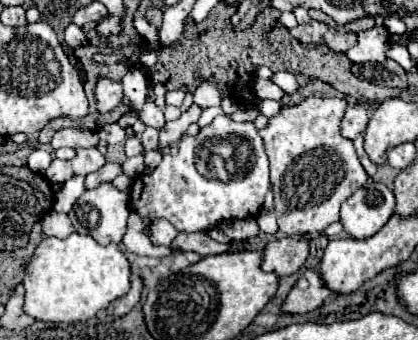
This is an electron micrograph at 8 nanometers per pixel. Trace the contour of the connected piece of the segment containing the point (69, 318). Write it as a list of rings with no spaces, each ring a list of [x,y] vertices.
[[[73,232],[67,238],[45,238],[25,266],[23,312],[41,322],[73,324],[93,318],[115,298],[129,292],[131,268],[117,244],[101,246],[91,236]]]

